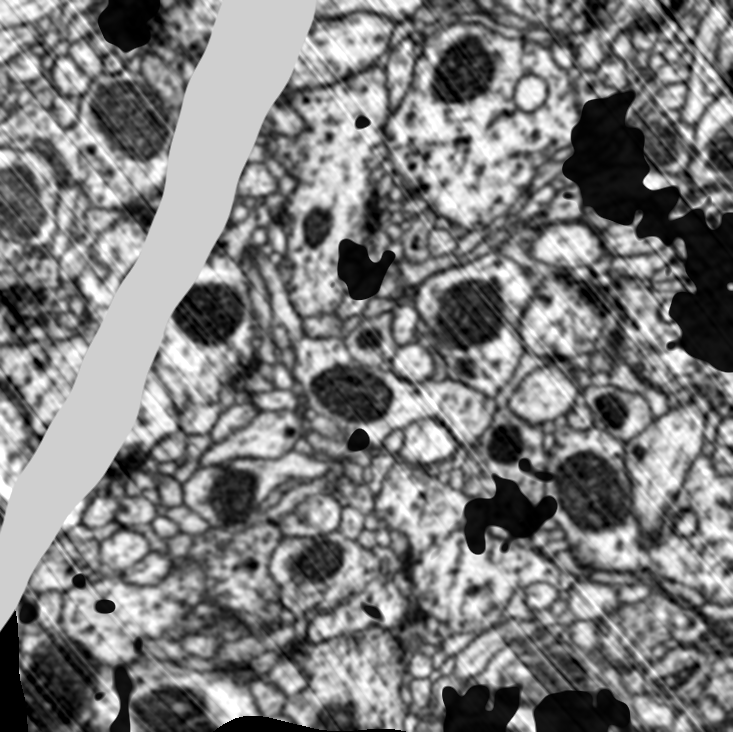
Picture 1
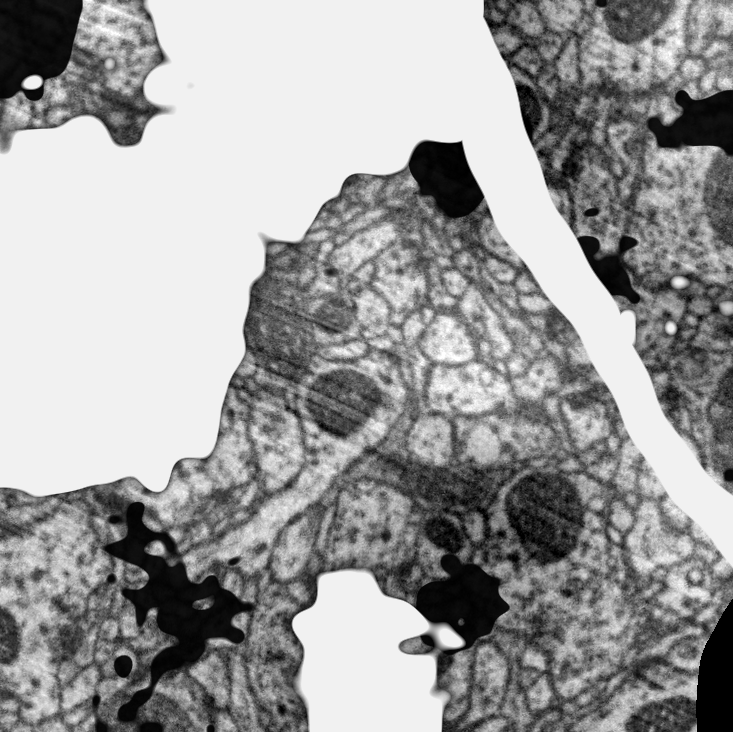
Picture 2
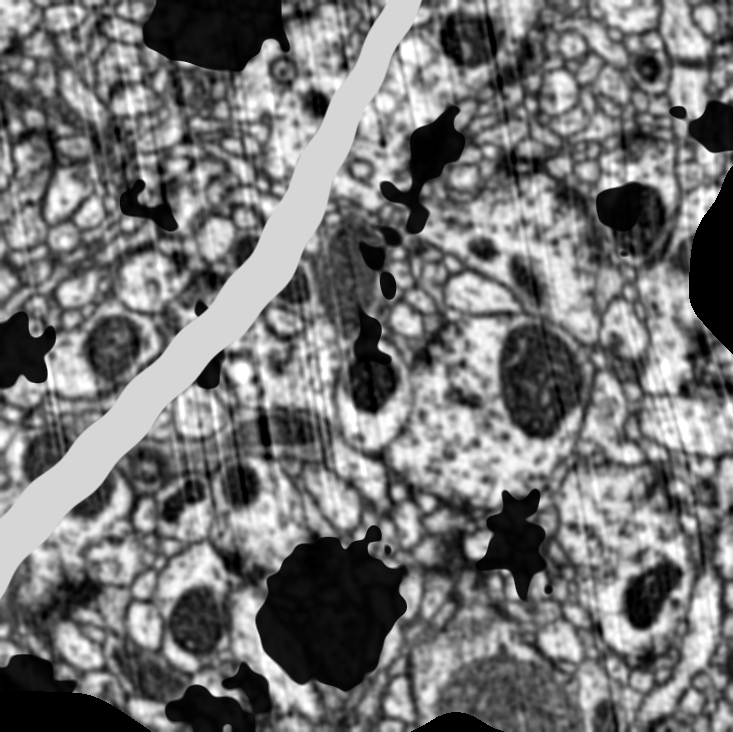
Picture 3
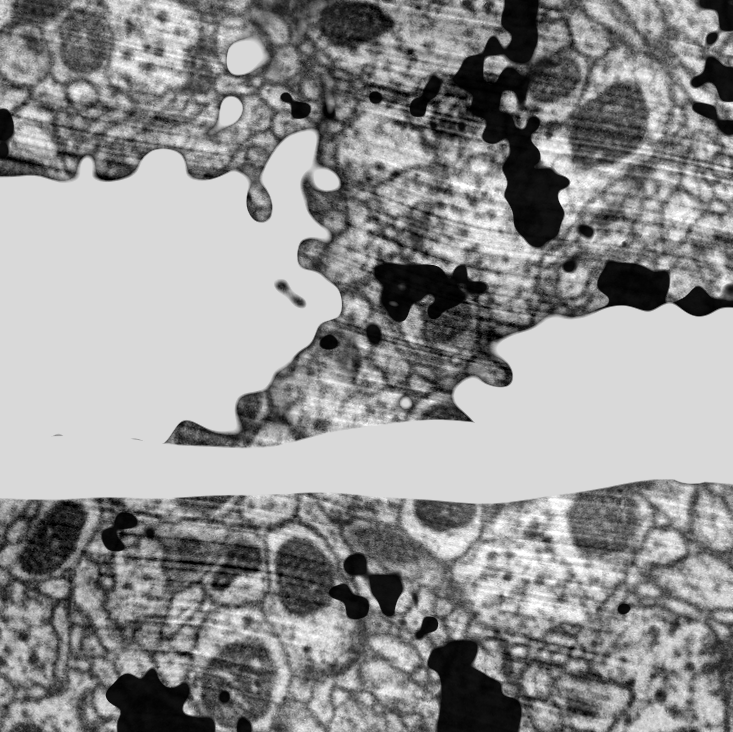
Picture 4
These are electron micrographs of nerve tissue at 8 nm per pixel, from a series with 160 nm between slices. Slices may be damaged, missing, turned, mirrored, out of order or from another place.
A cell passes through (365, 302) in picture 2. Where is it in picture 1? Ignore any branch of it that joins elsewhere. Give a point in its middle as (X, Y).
(413, 363)

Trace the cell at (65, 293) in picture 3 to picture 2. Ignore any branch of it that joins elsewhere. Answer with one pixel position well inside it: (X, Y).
(479, 315)

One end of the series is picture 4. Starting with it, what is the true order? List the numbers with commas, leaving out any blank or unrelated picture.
4, 3, 2, 1

